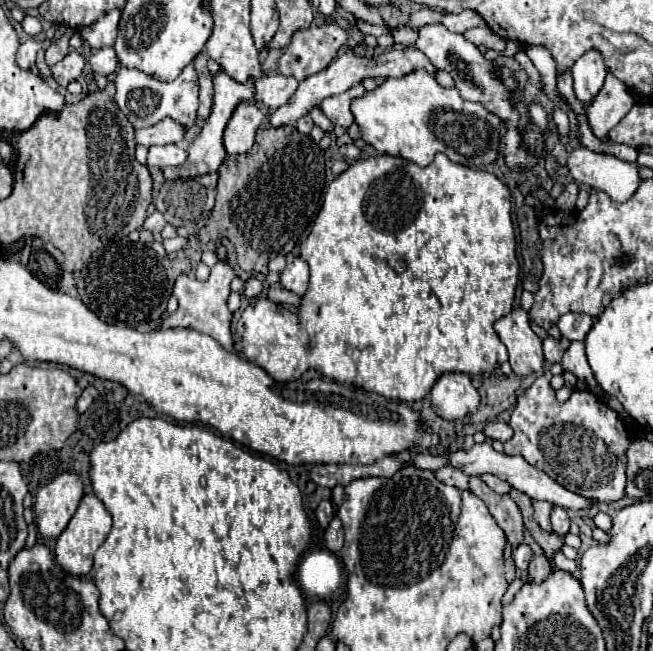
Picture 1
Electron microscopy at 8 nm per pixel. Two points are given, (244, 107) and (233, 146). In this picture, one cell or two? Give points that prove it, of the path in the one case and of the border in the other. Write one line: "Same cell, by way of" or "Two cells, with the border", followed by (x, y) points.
Same cell, by way of (239, 127)

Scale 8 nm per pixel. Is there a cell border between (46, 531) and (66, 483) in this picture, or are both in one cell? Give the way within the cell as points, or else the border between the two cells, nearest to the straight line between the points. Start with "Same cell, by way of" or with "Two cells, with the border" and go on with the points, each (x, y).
Same cell, by way of (62, 508)

